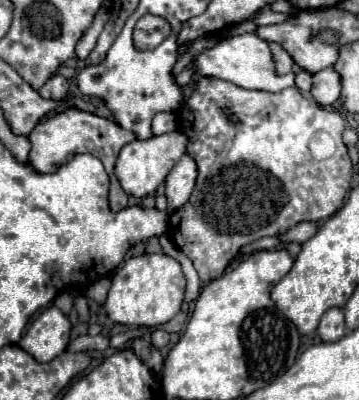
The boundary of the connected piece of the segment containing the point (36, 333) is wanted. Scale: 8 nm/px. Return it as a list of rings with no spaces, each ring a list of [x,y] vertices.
[[[51,306],[31,323],[19,346],[37,362],[47,364],[67,348],[69,334],[71,334],[69,318],[59,308]]]

